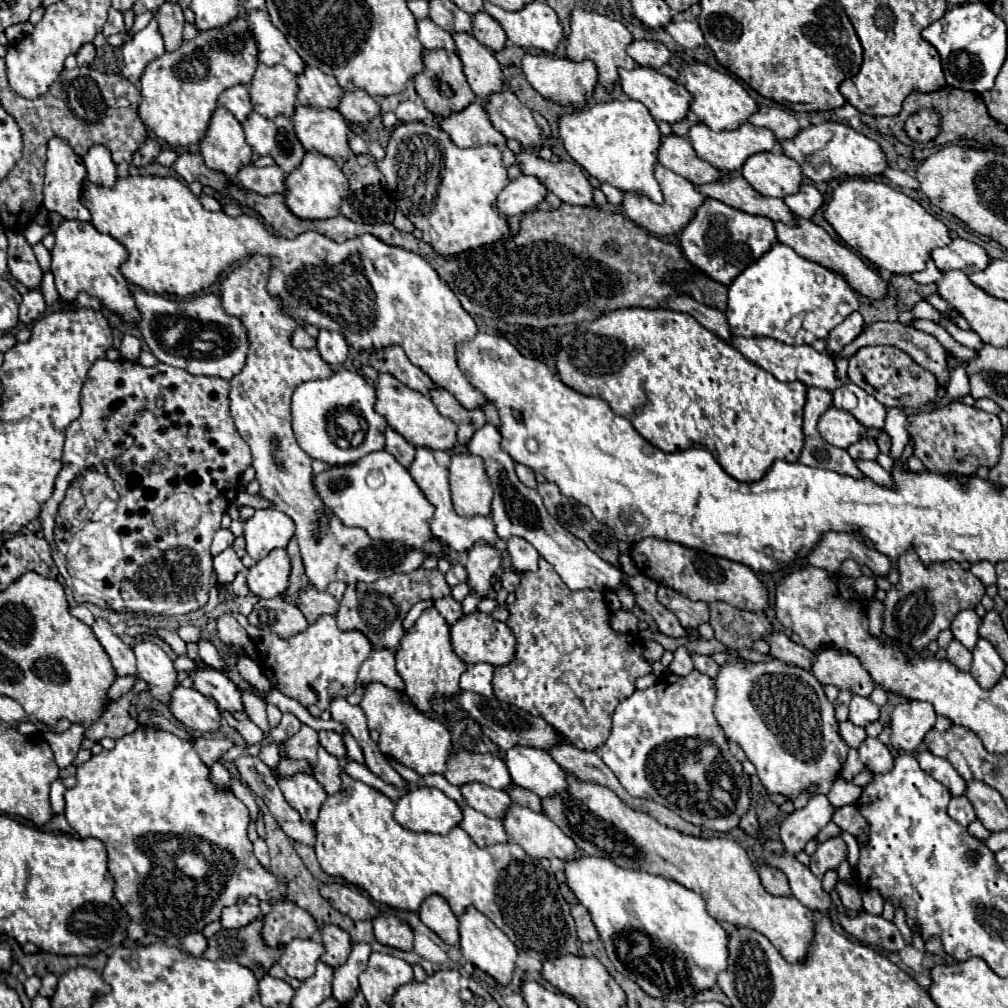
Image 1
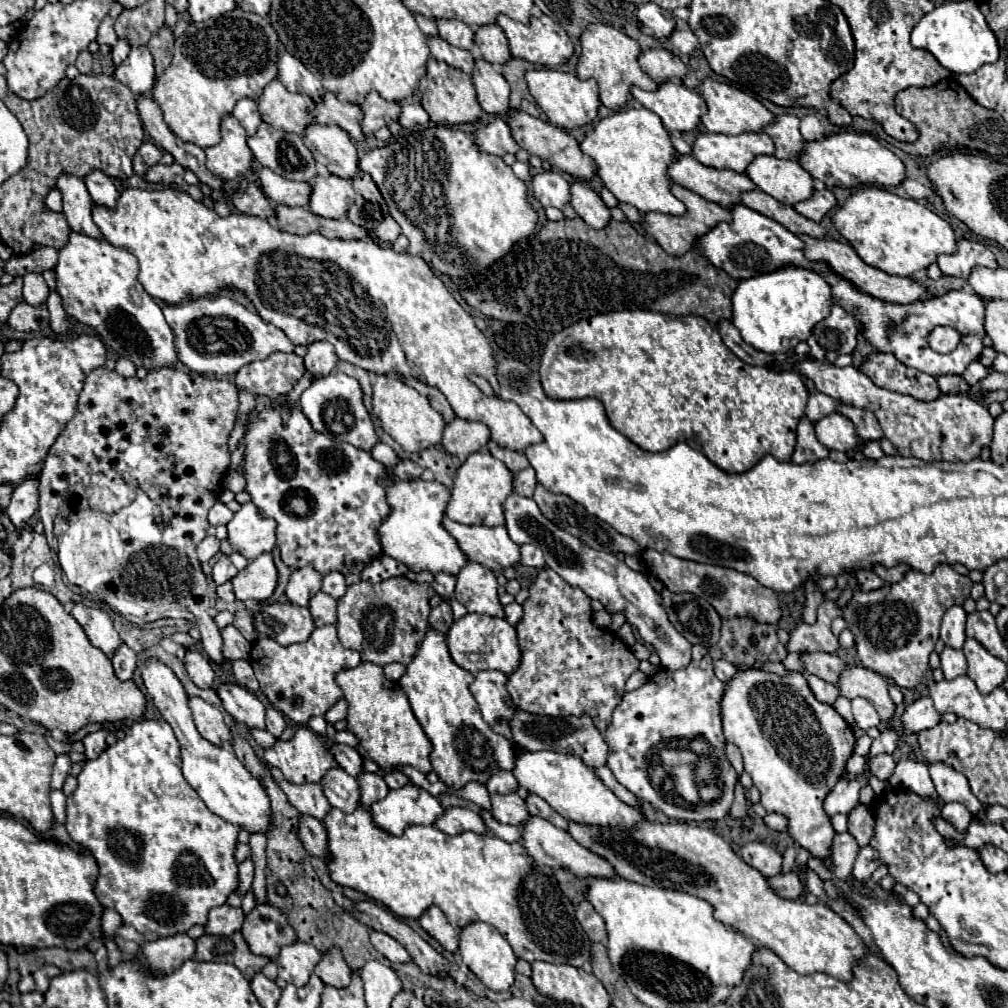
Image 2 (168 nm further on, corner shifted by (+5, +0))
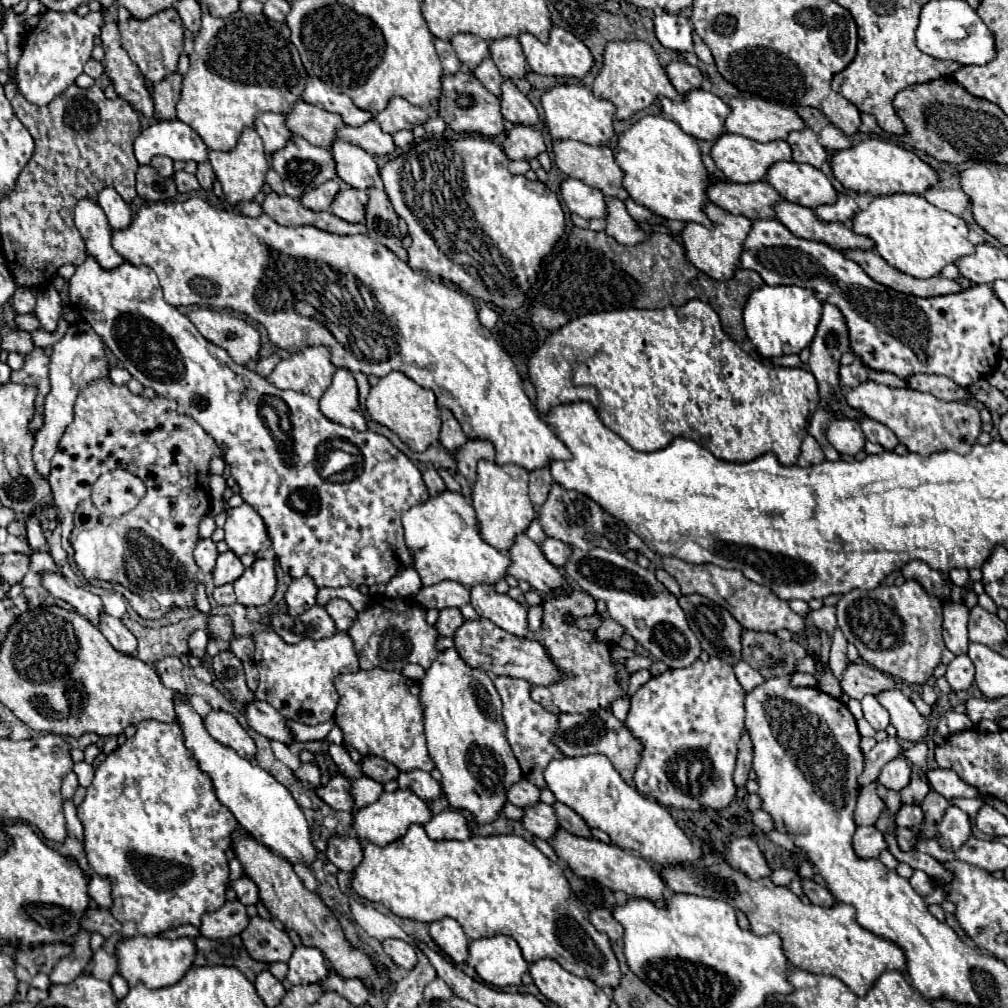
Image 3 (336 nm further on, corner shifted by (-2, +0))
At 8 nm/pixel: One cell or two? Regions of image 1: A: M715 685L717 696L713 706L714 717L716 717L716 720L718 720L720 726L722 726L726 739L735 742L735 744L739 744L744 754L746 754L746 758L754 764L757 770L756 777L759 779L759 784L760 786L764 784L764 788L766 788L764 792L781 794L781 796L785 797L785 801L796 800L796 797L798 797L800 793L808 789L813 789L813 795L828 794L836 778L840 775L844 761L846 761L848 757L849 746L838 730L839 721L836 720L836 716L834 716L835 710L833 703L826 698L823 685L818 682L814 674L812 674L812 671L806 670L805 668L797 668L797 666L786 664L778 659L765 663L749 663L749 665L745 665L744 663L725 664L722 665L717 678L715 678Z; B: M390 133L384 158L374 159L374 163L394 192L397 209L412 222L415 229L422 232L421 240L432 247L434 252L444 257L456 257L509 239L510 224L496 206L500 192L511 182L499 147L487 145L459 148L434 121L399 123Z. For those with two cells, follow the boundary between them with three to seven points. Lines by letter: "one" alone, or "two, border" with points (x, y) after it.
A: one
B: one

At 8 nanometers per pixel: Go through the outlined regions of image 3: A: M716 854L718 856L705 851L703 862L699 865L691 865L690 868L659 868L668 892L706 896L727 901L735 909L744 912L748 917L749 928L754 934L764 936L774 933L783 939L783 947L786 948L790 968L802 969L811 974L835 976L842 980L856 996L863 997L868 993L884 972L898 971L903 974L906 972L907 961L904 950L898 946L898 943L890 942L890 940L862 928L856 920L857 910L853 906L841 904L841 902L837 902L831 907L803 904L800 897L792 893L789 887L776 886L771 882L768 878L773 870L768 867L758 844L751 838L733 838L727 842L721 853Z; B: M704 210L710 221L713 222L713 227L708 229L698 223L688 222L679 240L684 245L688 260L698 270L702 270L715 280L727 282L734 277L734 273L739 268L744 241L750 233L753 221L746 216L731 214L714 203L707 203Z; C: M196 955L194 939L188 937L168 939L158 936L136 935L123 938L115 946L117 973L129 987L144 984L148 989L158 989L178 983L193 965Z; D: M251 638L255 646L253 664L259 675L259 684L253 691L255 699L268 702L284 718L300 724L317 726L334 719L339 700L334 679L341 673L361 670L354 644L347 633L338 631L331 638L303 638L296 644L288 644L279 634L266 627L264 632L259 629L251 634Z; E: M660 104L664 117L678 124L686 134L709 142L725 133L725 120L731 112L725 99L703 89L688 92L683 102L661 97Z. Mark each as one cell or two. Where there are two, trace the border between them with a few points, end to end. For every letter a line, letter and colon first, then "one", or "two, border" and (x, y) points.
A: two, border (721, 852), (724, 860), (733, 869), (755, 880), (767, 878)
B: one
C: one
D: one
E: one

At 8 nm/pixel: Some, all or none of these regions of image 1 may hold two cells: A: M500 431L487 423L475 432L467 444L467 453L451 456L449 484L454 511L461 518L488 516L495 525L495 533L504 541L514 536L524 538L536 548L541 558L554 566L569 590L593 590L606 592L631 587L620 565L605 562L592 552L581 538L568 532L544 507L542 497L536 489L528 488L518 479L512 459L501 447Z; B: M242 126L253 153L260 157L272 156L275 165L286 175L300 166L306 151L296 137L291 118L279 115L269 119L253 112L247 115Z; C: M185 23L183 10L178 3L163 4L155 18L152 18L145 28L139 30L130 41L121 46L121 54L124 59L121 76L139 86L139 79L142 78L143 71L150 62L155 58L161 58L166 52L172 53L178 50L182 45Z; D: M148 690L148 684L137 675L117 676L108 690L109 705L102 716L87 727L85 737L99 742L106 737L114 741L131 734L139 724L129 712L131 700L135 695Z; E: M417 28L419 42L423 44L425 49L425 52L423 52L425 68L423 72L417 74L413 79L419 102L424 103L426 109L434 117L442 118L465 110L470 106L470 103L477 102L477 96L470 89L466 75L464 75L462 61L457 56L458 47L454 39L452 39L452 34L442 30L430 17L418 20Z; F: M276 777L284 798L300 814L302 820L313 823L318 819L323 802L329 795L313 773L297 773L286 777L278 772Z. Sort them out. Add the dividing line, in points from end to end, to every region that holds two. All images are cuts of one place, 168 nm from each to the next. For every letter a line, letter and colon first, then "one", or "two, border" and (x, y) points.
A: two, border (468, 452), (478, 455), (484, 463), (492, 489), (490, 514)
B: one
C: two, border (155, 18), (163, 48), (166, 51)
D: two, border (137, 677), (128, 692), (123, 693), (110, 702)
E: two, border (425, 51), (443, 48), (456, 53)
F: one

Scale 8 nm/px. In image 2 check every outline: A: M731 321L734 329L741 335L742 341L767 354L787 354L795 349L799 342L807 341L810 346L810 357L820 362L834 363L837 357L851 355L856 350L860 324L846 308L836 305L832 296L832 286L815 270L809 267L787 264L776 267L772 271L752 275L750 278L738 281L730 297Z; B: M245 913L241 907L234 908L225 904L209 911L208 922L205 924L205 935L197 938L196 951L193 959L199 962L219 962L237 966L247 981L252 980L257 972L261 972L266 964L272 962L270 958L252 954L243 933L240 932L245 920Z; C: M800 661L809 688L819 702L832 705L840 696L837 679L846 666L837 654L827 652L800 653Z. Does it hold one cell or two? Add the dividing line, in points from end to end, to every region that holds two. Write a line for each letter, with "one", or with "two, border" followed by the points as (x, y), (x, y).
A: two, border (835, 305), (830, 309), (828, 315), (812, 330), (806, 340)
B: two, border (239, 931), (221, 935), (205, 933)
C: two, border (806, 675), (817, 675), (835, 685)

